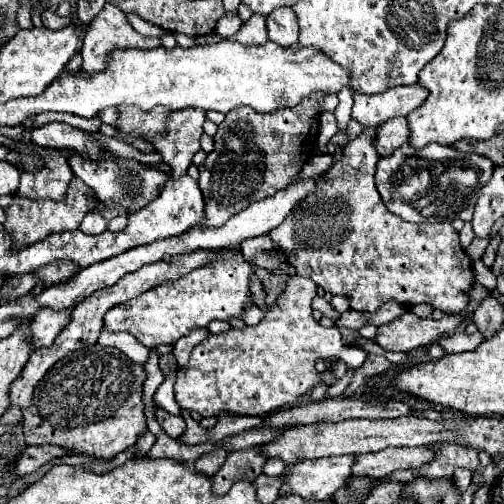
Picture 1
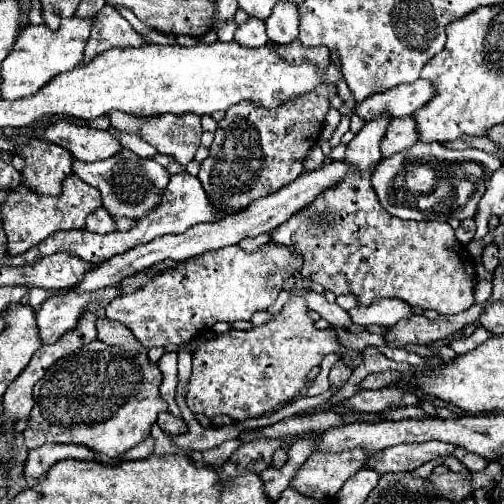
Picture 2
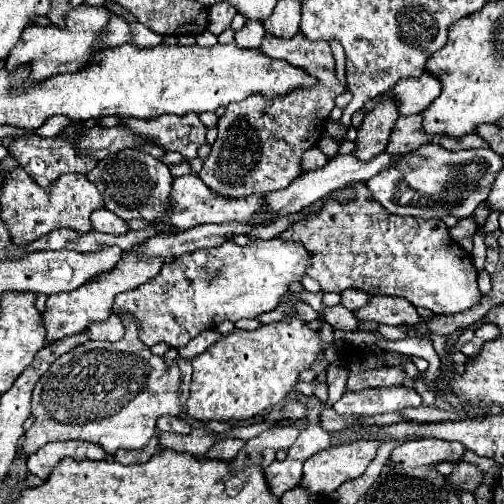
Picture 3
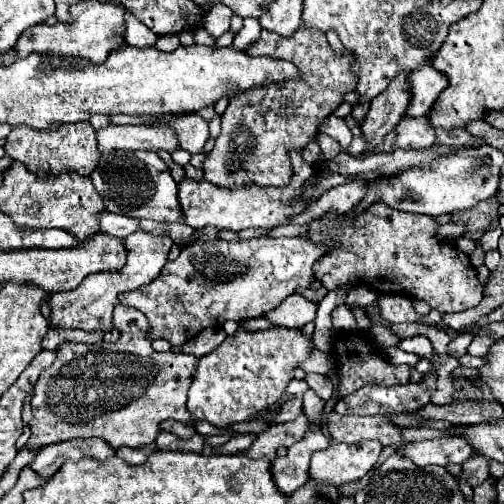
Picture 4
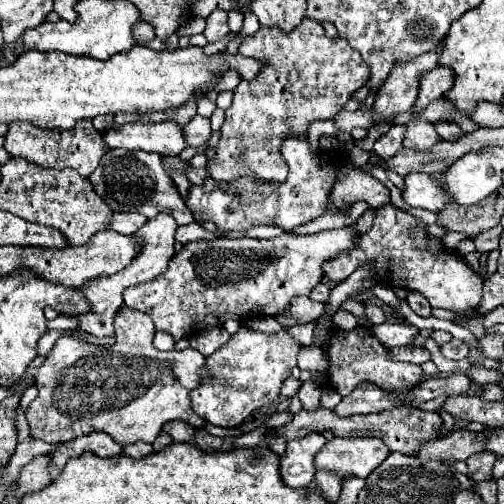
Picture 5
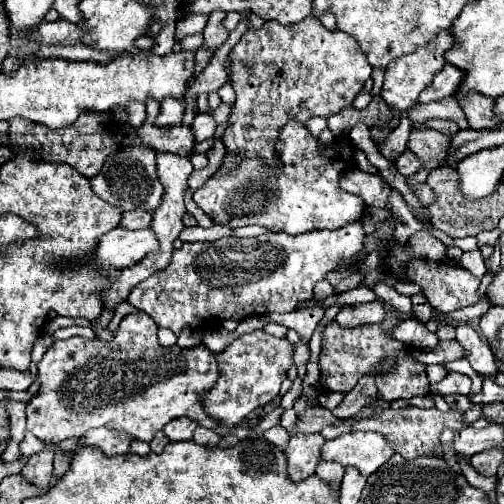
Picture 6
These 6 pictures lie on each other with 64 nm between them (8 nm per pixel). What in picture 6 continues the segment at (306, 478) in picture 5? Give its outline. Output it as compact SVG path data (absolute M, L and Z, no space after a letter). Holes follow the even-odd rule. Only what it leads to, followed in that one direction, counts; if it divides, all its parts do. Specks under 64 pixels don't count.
M322 434L292 436L284 454L288 456L288 478L292 482L302 482L314 474L320 462L320 448L326 440Z

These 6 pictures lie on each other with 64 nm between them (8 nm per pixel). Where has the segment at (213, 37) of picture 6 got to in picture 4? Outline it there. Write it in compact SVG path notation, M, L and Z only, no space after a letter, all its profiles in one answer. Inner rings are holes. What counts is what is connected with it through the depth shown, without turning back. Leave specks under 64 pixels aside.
M214 4L210 8L210 12L204 16L204 28L214 36L222 36L226 30L230 30L230 18L232 18L232 10L224 4Z

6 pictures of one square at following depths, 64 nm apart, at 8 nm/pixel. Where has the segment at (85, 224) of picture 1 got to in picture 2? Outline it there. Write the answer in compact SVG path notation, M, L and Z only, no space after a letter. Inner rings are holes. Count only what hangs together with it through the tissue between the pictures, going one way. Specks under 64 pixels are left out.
M96 208L92 214L88 214L84 230L88 230L88 232L98 232L98 234L108 234L108 232L116 230L114 218L108 214L106 208Z

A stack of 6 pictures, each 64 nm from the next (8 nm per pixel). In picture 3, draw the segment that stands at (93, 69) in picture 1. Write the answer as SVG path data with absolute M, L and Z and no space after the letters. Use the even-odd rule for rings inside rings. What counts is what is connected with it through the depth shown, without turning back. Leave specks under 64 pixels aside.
M112 16L106 24L106 28L102 30L102 34L96 40L96 46L100 48L112 48L112 46L122 46L132 42L132 34L130 34L130 26L122 16Z

